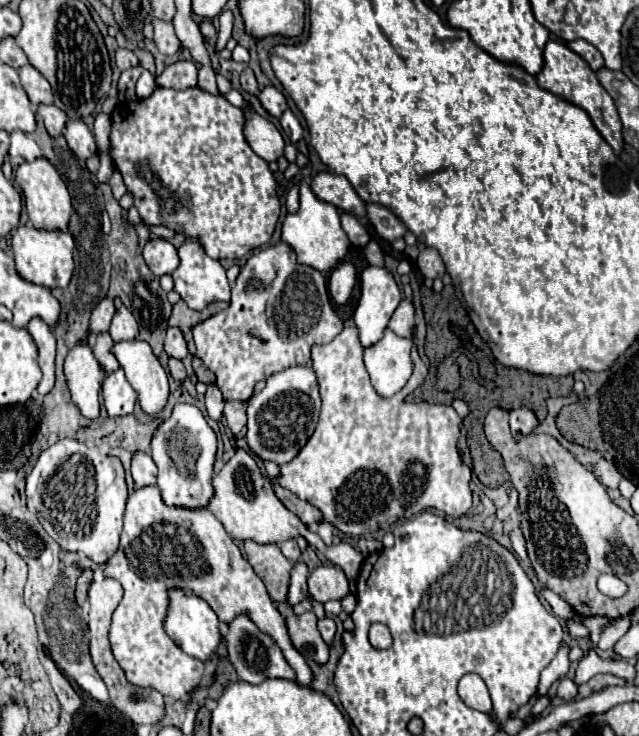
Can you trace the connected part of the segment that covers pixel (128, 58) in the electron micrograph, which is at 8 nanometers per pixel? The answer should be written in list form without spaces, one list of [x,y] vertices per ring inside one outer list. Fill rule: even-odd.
[[[119,48],[117,50],[117,56],[115,56],[115,62],[117,62],[117,68],[123,72],[127,68],[135,68],[137,62],[137,56],[131,52],[131,50],[125,50],[125,48]]]

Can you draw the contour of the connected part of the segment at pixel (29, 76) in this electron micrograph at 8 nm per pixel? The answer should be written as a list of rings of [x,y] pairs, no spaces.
[[[23,66],[17,72],[19,72],[21,84],[23,84],[23,88],[25,88],[33,106],[53,104],[53,92],[51,92],[49,82],[33,66]]]

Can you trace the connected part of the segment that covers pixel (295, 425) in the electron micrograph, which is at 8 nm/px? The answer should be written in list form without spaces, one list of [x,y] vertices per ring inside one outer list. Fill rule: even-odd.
[[[291,366],[267,378],[265,388],[249,400],[247,406],[247,442],[259,458],[285,464],[305,446],[319,418],[321,396],[315,372],[309,366]]]

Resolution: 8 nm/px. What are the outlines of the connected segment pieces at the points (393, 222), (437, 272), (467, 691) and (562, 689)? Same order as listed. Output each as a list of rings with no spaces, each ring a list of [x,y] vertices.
[[[367,204],[367,218],[371,220],[375,232],[383,238],[383,240],[397,240],[397,238],[403,238],[407,228],[405,224],[385,206],[381,204]]]
[[[423,248],[417,258],[417,268],[425,278],[441,278],[445,274],[443,260],[435,248]]]
[[[475,674],[463,676],[459,682],[459,696],[469,708],[489,712],[489,692],[481,676],[475,676]]]
[[[563,678],[563,680],[559,682],[557,696],[559,696],[561,700],[565,700],[565,702],[571,702],[571,700],[575,700],[575,696],[577,696],[577,686],[573,684],[573,680],[569,680],[569,678]]]

